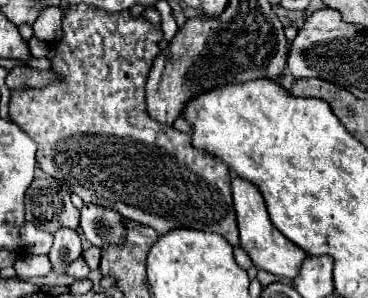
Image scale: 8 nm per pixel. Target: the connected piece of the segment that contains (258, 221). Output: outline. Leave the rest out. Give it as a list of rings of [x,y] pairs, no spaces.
[[[241,176],[231,178],[231,192],[233,192],[233,206],[237,212],[237,226],[239,226],[239,238],[241,238],[241,248],[251,256],[253,264],[261,270],[267,270],[275,274],[281,280],[293,280],[299,272],[299,264],[305,260],[305,252],[295,246],[291,240],[287,240],[271,222],[267,214],[267,206],[263,200],[261,190],[251,184],[249,180],[243,180]]]

